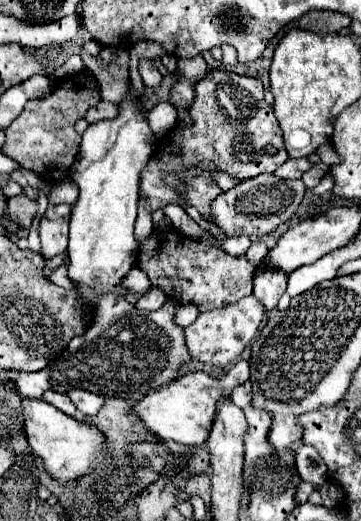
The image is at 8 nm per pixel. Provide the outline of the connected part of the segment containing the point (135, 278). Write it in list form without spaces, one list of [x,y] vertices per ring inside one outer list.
[[[133,267],[125,275],[125,279],[121,281],[121,285],[123,285],[123,293],[125,295],[145,295],[149,291],[149,287],[151,287],[149,277],[139,267]]]

